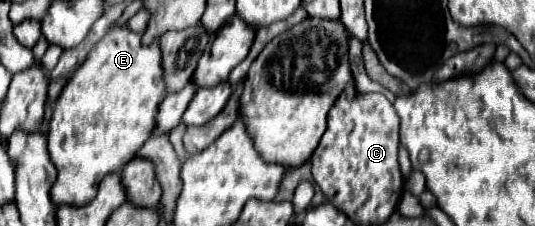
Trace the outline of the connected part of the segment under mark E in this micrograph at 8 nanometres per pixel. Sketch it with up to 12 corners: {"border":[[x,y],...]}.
{"border":[[110,29],[50,119],[56,205],[84,205],[154,129],[160,47]]}

